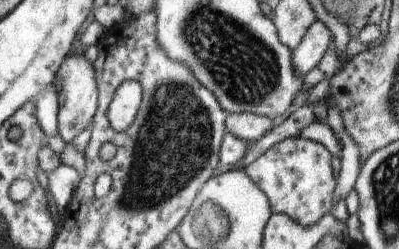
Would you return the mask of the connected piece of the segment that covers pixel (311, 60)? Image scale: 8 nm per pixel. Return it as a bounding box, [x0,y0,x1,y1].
[290,20,332,78]

